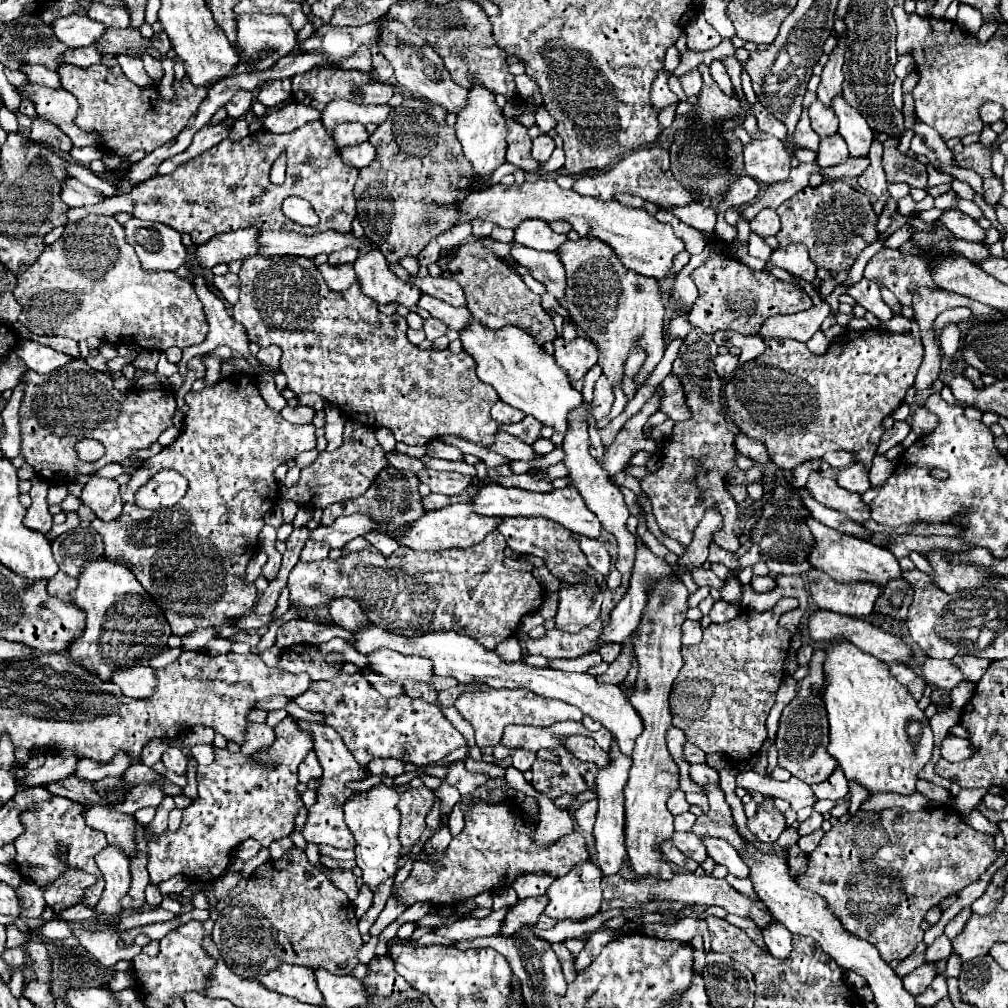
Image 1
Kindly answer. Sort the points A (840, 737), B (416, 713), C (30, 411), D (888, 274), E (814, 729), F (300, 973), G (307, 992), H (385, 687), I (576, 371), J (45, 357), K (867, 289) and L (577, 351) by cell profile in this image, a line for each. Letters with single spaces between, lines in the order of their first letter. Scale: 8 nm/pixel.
A
B
C
D
E
F G
H
I L
J
K

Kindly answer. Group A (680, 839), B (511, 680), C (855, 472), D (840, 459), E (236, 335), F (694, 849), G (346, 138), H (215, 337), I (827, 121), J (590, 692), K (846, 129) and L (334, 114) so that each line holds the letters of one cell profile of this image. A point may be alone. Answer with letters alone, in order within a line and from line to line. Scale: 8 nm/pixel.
A F
B J
C
D
E H
G
I
K
L

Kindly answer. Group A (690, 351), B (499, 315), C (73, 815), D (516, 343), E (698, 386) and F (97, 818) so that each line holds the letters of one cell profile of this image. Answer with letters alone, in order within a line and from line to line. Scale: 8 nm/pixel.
A E
B
C
D
F

